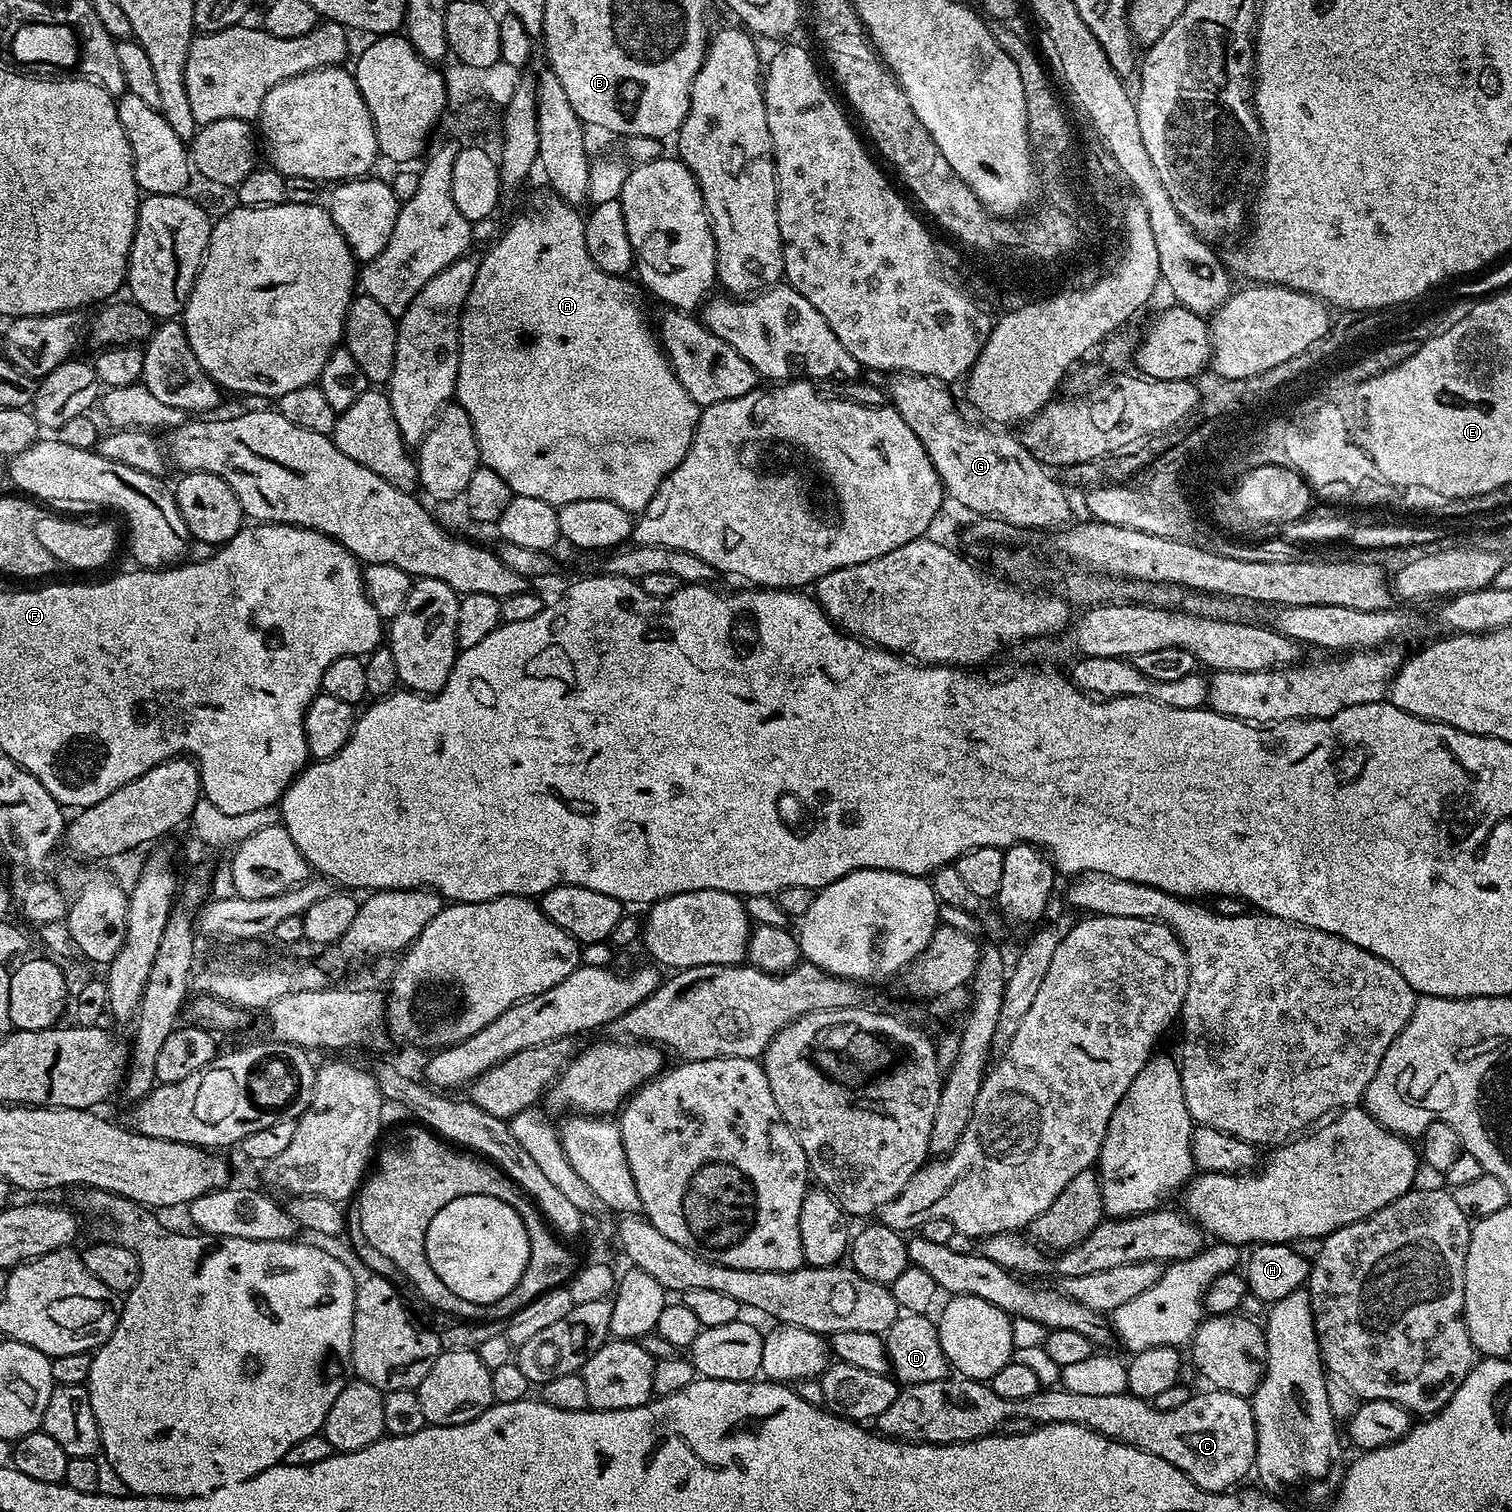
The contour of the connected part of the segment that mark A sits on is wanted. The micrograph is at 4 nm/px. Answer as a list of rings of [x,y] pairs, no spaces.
[[[561,199],[553,201],[533,216],[518,217],[505,230],[504,237],[485,256],[479,257],[478,274],[470,286],[464,312],[460,315],[460,361],[454,400],[464,407],[466,414],[470,414],[474,434],[478,438],[481,465],[498,474],[513,496],[542,498],[542,502],[557,506],[579,500],[605,500],[622,506],[622,510],[627,512],[644,514],[649,511],[648,503],[655,498],[656,491],[658,496],[672,471],[680,465],[682,458],[686,458],[702,408],[690,398],[675,376],[653,329],[644,325],[644,316],[636,301],[637,285],[627,284],[627,279],[611,276],[594,266],[586,250],[585,219],[579,216],[580,212],[575,207]]]

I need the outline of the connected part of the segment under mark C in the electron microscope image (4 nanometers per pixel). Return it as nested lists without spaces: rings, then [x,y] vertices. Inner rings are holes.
[[[949,1378],[909,1384],[897,1391],[894,1402],[882,1410],[874,1424],[889,1438],[922,1444],[954,1444],[991,1436],[1003,1429],[1000,1427],[1004,1420],[1015,1416],[1029,1420],[1032,1426],[1058,1422],[1081,1424],[1111,1440],[1135,1444],[1143,1452],[1170,1462],[1170,1466],[1182,1470],[1189,1485],[1209,1494],[1224,1494],[1235,1489],[1235,1484],[1248,1471],[1253,1471],[1257,1452],[1256,1423],[1251,1403],[1238,1394],[1219,1390],[1196,1392],[1182,1406],[1163,1412],[1128,1392],[1097,1398],[1094,1394],[1070,1394],[1063,1386],[1055,1387],[1049,1392],[1041,1390],[1030,1394],[1030,1398],[1007,1400],[998,1398],[987,1383],[979,1380]]]

